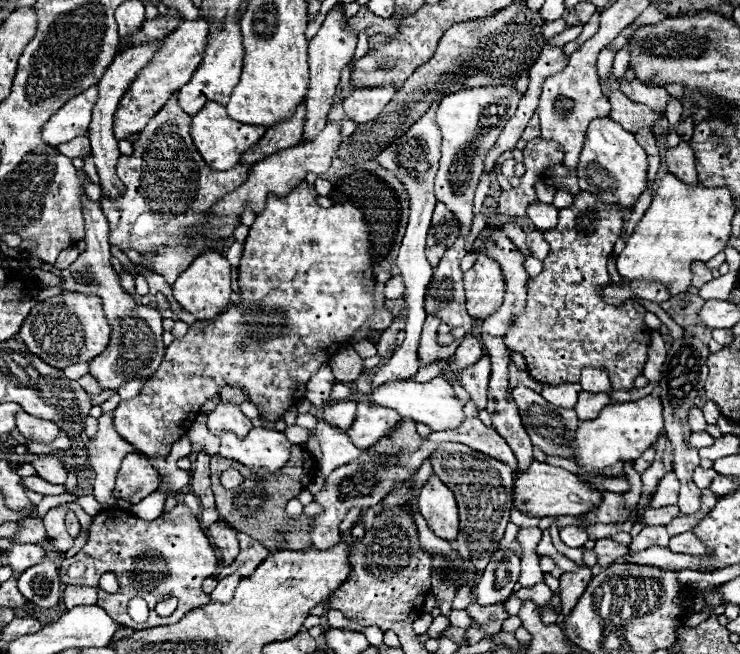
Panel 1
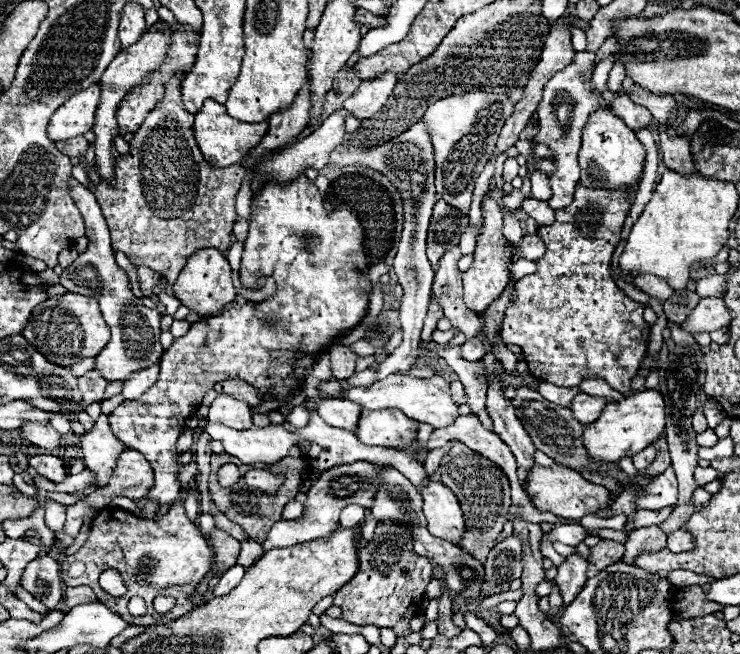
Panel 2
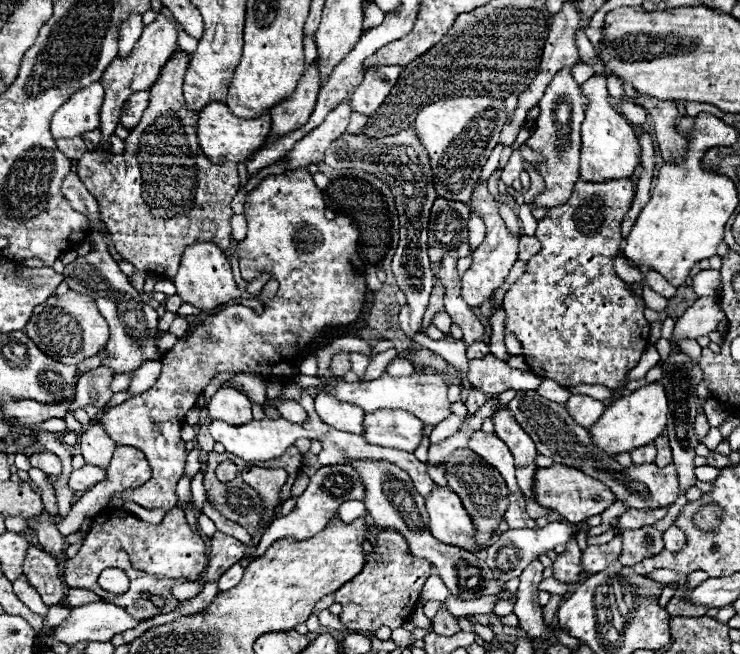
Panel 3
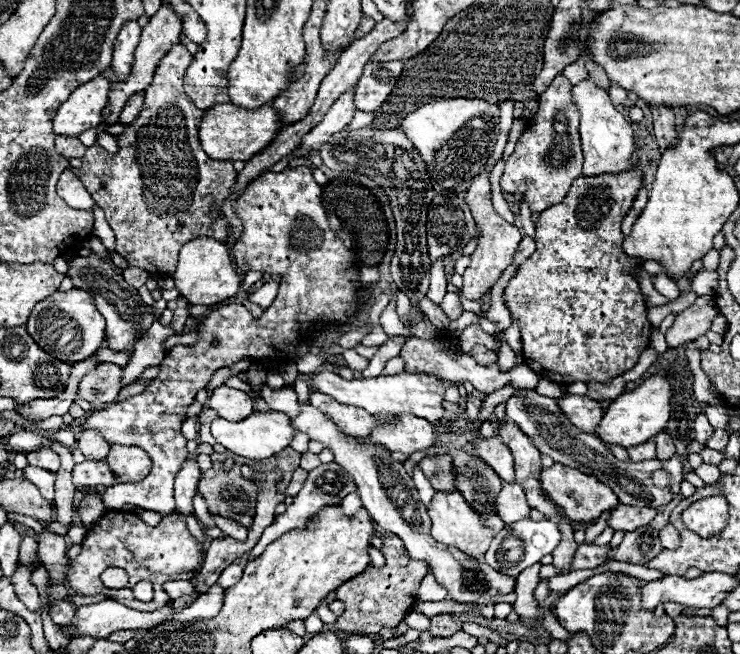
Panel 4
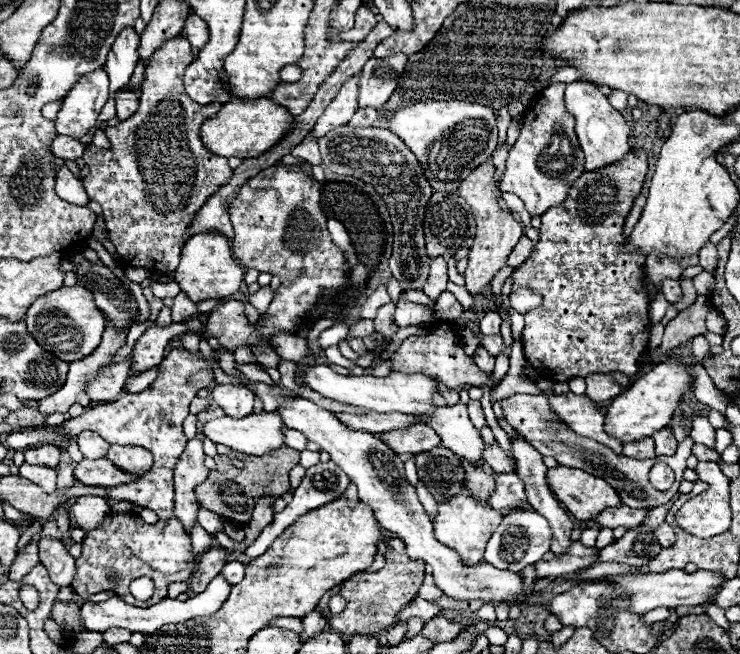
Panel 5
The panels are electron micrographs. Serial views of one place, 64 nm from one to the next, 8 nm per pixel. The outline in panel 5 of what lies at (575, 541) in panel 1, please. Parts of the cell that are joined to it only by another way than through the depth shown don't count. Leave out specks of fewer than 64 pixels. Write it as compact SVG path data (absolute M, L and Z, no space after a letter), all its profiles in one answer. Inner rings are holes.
M530 510L514 512L510 516L502 518L502 524L488 540L484 560L492 566L498 566L500 570L520 572L522 568L542 560L542 556L550 550L550 546L552 546L552 530L550 530L550 524L546 522L546 518L542 518L540 514L530 512Z

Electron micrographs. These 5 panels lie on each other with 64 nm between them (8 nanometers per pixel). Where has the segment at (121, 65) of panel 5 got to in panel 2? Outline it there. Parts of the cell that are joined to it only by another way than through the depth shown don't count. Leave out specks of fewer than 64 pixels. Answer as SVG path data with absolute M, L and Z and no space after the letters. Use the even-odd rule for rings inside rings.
M128 2L128 4L122 8L120 26L118 26L118 36L120 36L122 48L128 48L128 46L132 46L134 42L138 42L138 38L142 36L144 30L146 30L144 10L142 10L136 2Z

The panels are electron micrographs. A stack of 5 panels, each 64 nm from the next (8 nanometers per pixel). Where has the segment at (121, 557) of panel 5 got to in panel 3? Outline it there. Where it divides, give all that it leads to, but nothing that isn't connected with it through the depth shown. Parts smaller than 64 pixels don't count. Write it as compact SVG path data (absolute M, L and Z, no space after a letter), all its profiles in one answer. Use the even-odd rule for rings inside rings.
M174 506L160 524L148 524L136 516L120 516L118 510L104 510L100 512L90 532L80 548L80 552L64 562L64 582L70 588L86 588L98 594L104 602L114 602L116 606L122 606L130 612L132 618L154 618L158 614L168 614L176 610L178 600L170 594L170 588L180 582L194 582L200 578L200 574L206 570L208 552L206 544L198 530L192 530L184 518L184 510L180 506ZM106 568L122 568L130 578L130 590L122 596L114 596L98 586L98 576ZM142 592L148 592L150 596L164 596L166 606L156 608L150 600L142 596ZM138 602L138 606L134 606Z

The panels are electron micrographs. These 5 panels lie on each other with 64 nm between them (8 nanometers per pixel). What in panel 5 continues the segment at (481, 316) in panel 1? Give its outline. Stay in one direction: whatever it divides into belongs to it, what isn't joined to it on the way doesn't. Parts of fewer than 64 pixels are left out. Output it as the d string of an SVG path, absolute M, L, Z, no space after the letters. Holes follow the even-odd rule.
M486 162L486 164L478 166L466 180L460 182L460 196L470 204L470 208L474 210L474 218L476 218L476 238L474 238L474 246L470 248L468 268L464 272L466 290L472 296L480 294L484 290L484 286L492 282L492 278L498 274L498 270L506 266L510 252L522 238L522 224L516 222L512 218L512 214L504 214L498 206L496 186L494 186L492 176L494 176L494 166L490 162Z

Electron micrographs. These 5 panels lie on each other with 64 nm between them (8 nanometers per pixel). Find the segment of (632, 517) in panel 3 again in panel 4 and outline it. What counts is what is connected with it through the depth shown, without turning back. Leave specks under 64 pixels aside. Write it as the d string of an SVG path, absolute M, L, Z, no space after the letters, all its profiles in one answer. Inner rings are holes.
M620 504L616 510L612 510L608 526L612 526L614 530L630 532L630 530L636 530L640 526L650 524L654 520L654 514L658 514L658 510L636 508L636 506L622 506Z

